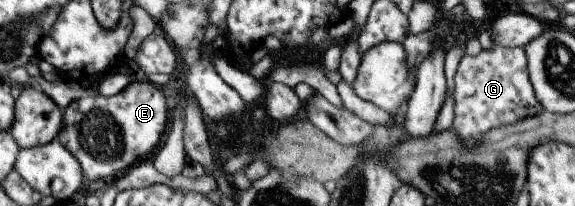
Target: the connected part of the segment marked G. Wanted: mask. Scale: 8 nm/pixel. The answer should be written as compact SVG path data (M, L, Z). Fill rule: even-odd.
M492 43L489 51L481 50L475 57L463 54L454 73L454 106L451 129L462 144L476 144L482 135L496 127L518 122L521 118L538 114L542 109L535 99L528 80L526 57L522 47L504 48Z

